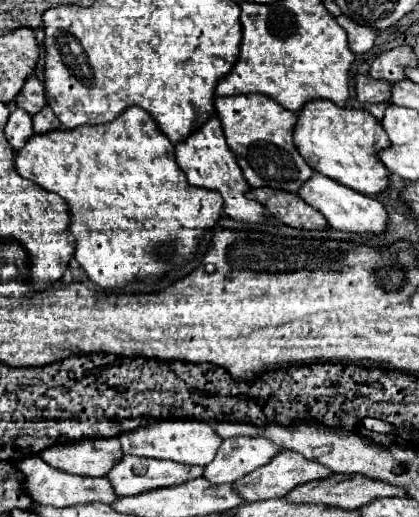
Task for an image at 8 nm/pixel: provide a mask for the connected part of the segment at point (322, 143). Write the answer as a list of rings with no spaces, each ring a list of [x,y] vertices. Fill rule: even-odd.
[[[314,100],[298,114],[294,144],[314,172],[320,172],[360,194],[380,196],[390,184],[390,172],[378,158],[380,150],[390,148],[390,140],[382,124],[366,110],[350,110],[340,108],[328,100]]]

